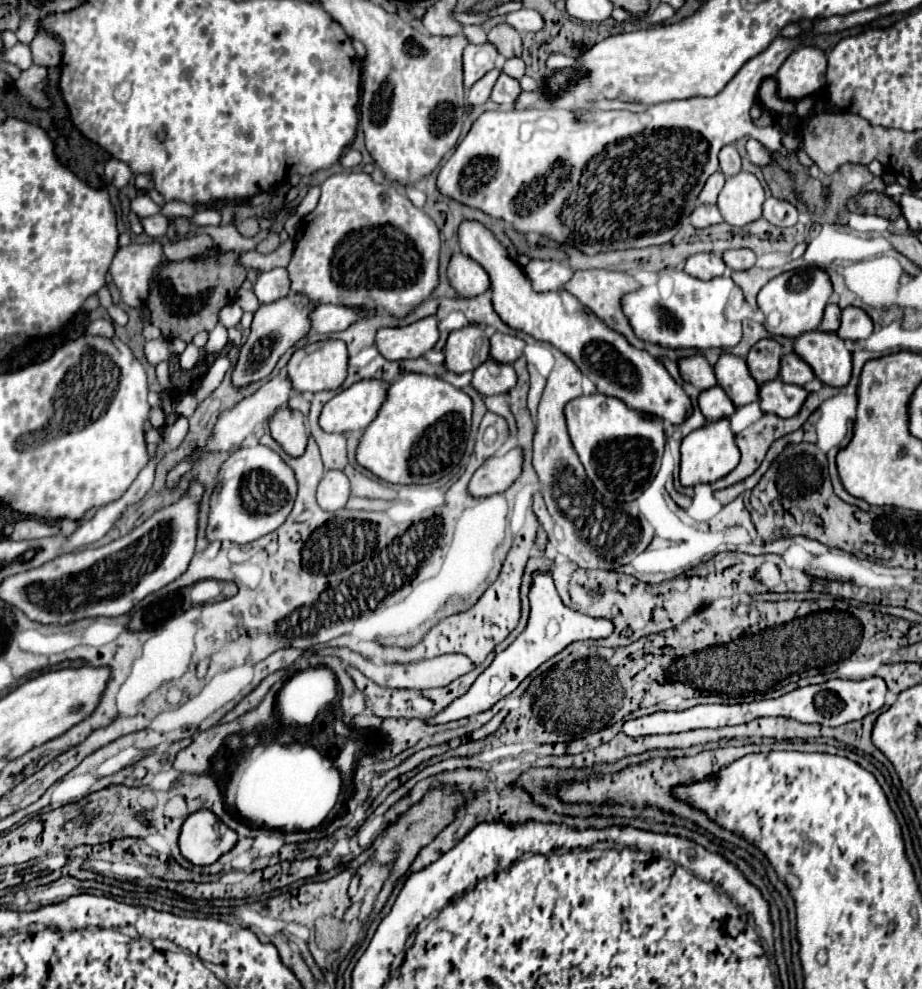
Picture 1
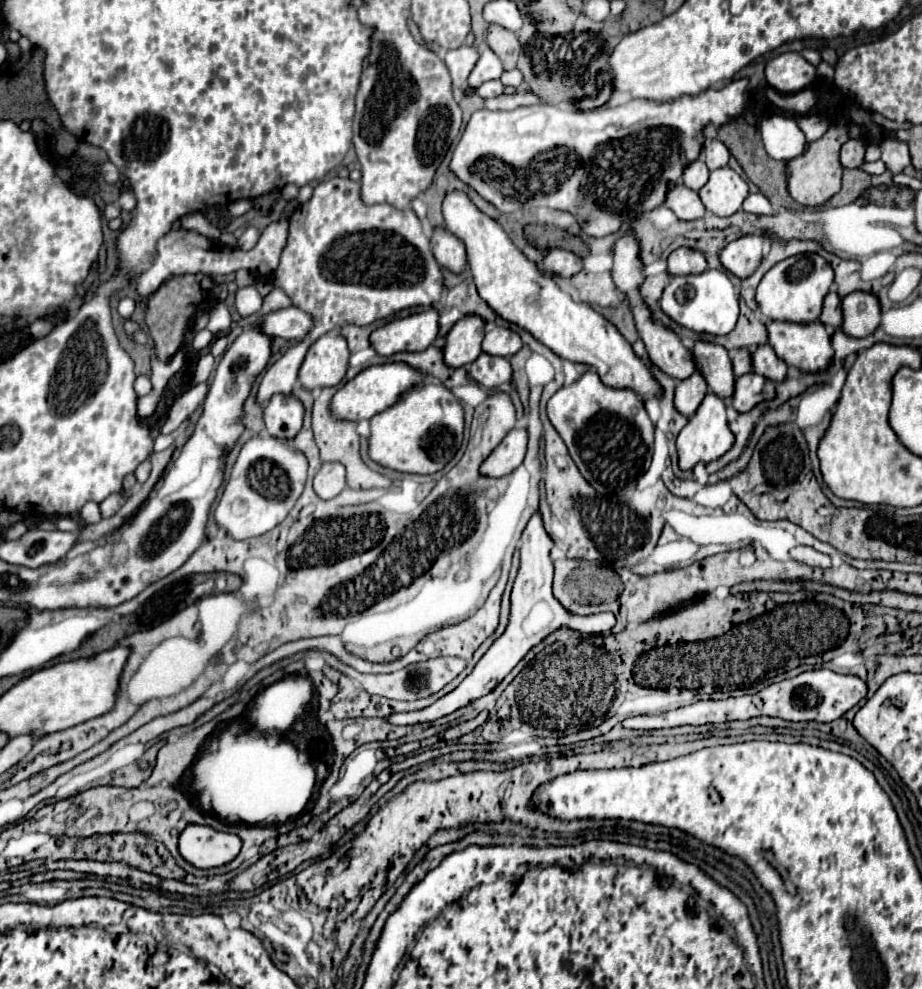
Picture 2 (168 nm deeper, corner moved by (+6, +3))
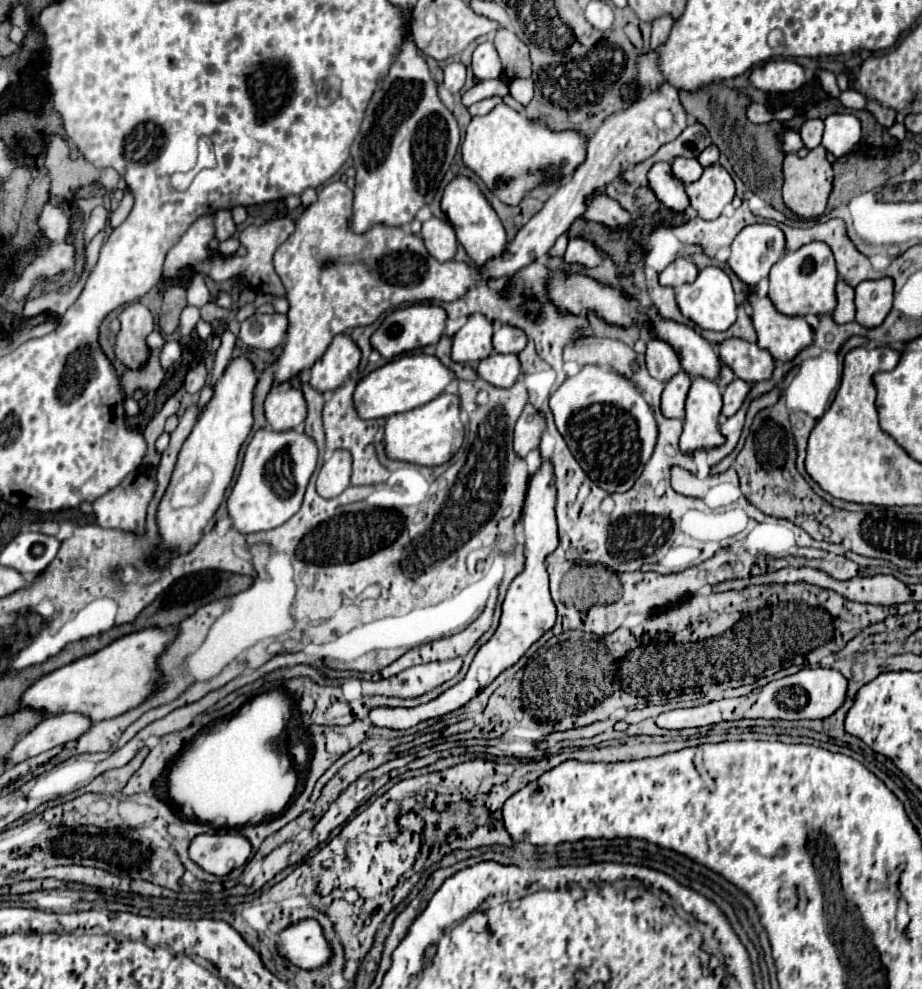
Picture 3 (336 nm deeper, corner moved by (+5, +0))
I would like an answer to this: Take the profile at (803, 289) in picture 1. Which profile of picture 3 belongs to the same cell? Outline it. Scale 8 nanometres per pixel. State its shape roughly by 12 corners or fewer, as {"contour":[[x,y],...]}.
{"contour":[[810,242],[770,272],[768,298],[786,316],[830,314],[838,274]]}

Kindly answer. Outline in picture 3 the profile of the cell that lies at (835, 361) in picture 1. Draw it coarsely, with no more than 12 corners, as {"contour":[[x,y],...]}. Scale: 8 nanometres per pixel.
{"contour":[[748,294],[758,346],[790,362],[814,342],[802,316]]}

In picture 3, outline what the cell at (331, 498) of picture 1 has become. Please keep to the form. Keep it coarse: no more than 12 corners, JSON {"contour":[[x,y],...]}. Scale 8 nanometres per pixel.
{"contour":[[336,450],[320,468],[316,490],[336,498],[350,486],[352,456]]}

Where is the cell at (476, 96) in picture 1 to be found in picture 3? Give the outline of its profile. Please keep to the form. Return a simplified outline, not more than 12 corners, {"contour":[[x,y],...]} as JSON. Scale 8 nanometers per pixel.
{"contour":[[492,42],[474,50],[472,72],[478,80],[502,76],[502,66]]}

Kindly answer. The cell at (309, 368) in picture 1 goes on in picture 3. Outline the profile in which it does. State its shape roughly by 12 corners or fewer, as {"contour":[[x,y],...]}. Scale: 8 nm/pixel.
{"contour":[[346,334],[310,370],[310,386],[336,390],[360,362]]}

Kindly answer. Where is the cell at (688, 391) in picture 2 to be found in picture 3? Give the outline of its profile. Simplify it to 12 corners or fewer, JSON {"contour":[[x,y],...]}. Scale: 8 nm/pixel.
{"contour":[[680,370],[666,382],[662,414],[684,418],[690,376]]}

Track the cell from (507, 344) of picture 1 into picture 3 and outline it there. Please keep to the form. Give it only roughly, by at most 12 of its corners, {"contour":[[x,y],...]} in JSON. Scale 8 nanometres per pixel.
{"contour":[[514,326],[494,332],[494,352],[518,354],[526,334]]}

